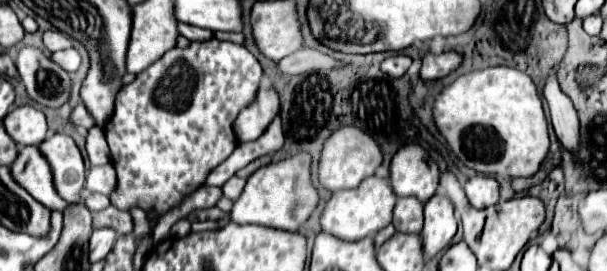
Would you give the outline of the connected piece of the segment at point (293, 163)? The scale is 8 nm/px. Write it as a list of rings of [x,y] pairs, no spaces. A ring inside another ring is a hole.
[[[297,154],[275,164],[267,164],[247,178],[241,196],[233,202],[231,220],[237,224],[259,224],[277,230],[297,232],[317,206],[317,190],[309,178],[309,154]]]

